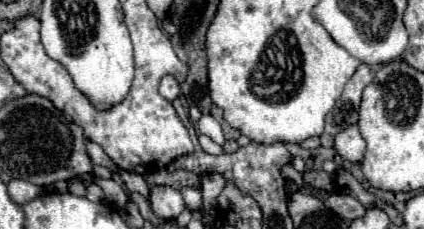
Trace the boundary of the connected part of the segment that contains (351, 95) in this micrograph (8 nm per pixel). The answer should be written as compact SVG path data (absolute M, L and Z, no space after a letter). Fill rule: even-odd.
M360 63L356 73L346 83L342 97L336 101L334 109L326 115L326 129L320 135L320 141L322 141L324 147L332 147L336 133L346 129L350 123L358 121L358 109L360 109L360 101L362 101L362 91L372 81L374 81L372 67L366 65L366 63Z

